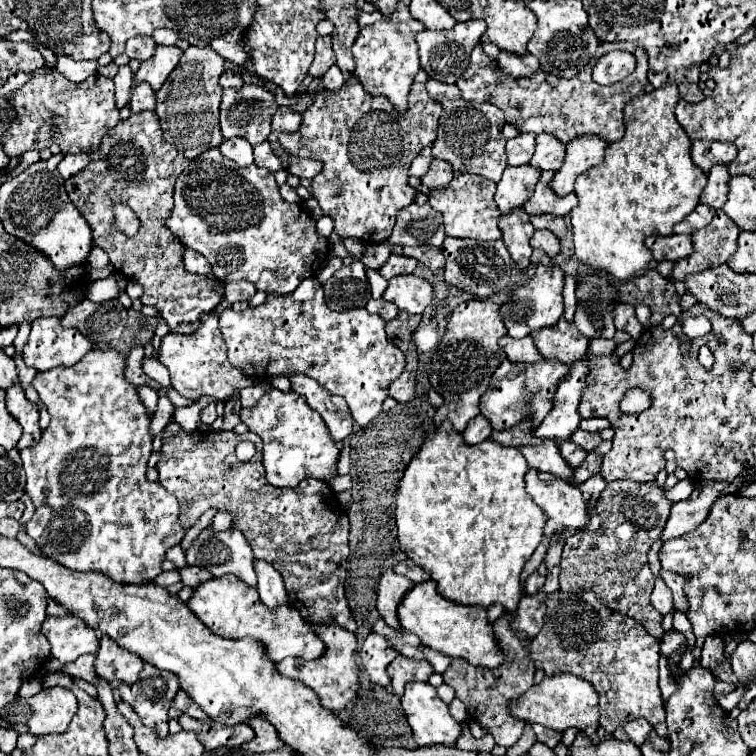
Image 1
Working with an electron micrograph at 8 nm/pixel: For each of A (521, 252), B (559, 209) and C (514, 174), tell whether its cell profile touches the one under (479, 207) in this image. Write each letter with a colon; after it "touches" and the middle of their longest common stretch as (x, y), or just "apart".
A: touches (498, 226)
B: apart
C: touches (494, 200)

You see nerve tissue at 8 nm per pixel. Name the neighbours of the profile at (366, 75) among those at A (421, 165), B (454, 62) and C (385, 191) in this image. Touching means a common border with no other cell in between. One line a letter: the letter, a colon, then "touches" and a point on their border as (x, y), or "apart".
A: apart
B: touches (417, 46)
C: touches (385, 96)

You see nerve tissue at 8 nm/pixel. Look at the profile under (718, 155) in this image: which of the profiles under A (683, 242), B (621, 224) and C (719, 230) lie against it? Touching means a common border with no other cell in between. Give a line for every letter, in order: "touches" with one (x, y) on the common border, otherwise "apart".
A: apart
B: touches (694, 161)
C: apart

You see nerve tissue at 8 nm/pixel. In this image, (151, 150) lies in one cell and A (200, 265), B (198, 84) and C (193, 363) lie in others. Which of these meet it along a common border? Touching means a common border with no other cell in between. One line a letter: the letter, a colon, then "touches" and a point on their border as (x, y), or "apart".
A: touches (191, 272)
B: touches (165, 140)
C: touches (196, 327)

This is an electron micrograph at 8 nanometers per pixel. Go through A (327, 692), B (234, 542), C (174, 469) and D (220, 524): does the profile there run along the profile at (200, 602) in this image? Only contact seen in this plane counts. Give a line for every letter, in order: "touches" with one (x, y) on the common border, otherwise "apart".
A: touches (305, 658)
B: touches (236, 578)
C: touches (298, 612)
D: apart

